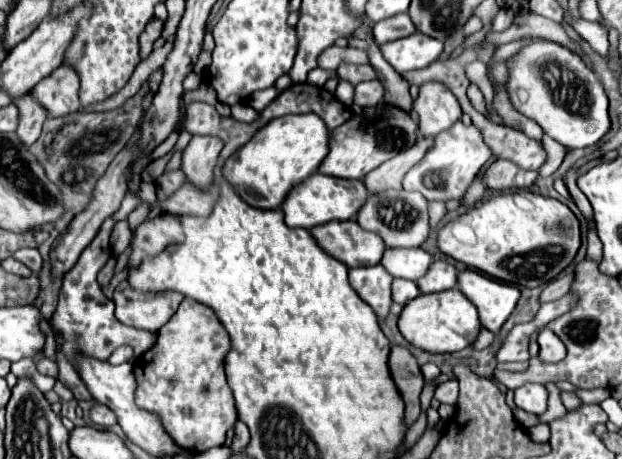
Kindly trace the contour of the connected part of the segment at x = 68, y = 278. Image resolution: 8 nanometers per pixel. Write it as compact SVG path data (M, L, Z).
M108 218L104 220L104 224L100 226L100 232L96 234L96 238L84 248L84 252L80 254L78 262L74 268L70 268L64 274L64 282L62 282L62 290L60 290L60 300L56 306L56 312L50 320L50 328L54 334L62 336L62 354L68 358L70 364L74 364L74 356L76 354L84 354L84 356L94 356L98 360L108 360L108 356L118 348L118 346L132 346L136 356L142 356L146 350L150 350L156 342L156 332L148 332L148 330L138 330L138 328L130 328L124 326L116 320L114 316L114 304L112 300L108 300L98 282L96 282L96 274L98 270L106 264L106 260L112 256L110 250L110 234L114 228L114 220Z

